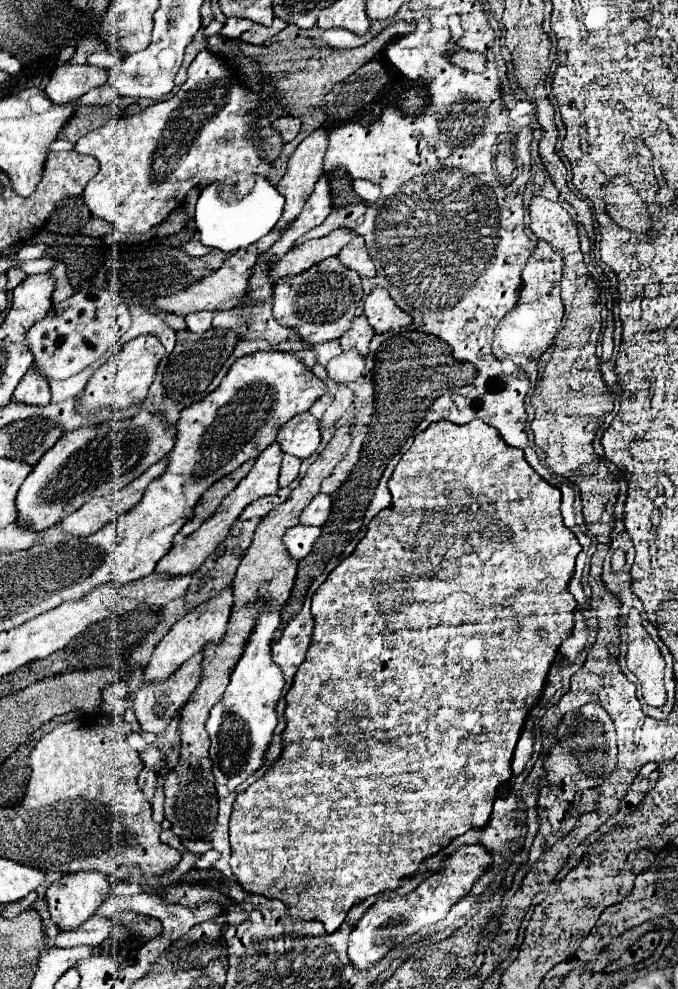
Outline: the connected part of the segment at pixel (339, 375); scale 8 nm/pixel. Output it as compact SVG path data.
M343 352L341 356L333 358L327 366L329 378L335 380L337 384L349 384L355 382L359 376L363 376L365 370L365 360L357 352Z

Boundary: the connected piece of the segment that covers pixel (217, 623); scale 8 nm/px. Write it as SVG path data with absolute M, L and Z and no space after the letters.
M227 588L227 592L221 592L219 596L211 598L207 604L201 604L199 608L195 608L193 612L189 612L183 620L179 620L169 634L157 644L147 668L143 670L143 680L151 682L151 684L161 684L165 680L169 680L169 676L185 662L189 660L193 654L203 652L207 644L219 644L225 630L227 630L227 620L231 614L231 604L233 604L233 594L231 588Z

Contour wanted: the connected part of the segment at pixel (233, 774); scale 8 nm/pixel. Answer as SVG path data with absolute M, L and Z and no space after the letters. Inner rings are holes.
M263 608L263 614L257 616L257 626L247 642L245 654L235 666L223 698L215 704L215 708L211 708L209 720L205 724L211 740L209 758L213 762L211 772L215 778L215 786L225 786L229 792L237 792L237 788L263 766L265 752L273 740L273 732L279 722L275 708L285 682L281 668L271 660L271 638L277 626L279 614L271 614Z

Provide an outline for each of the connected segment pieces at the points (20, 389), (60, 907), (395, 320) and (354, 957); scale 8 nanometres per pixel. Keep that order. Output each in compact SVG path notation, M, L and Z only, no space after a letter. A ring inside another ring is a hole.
M33 366L25 372L23 380L17 384L13 398L25 404L35 404L35 406L45 406L51 402L51 392L45 376L39 374L39 370Z
M79 872L63 876L57 884L51 884L47 890L47 904L53 924L57 924L59 930L77 930L87 918L91 918L97 912L109 890L109 878L99 872Z
M375 288L367 296L363 314L367 316L369 324L375 328L377 334L383 334L395 328L407 328L413 324L413 318L407 312L403 312L389 296L389 292L383 288Z
M465 846L459 852L455 852L449 860L445 860L443 870L427 876L425 882L417 890L413 890L405 896L397 896L393 900L381 900L379 898L365 912L365 916L357 922L357 926L353 928L353 932L349 936L349 960L351 960L353 968L357 968L357 970L373 968L389 950L403 944L409 936L419 932L423 926L431 926L437 920L443 920L447 916L449 908L455 902L463 900L471 892L477 878L491 864L493 864L493 858L491 858L487 848Z

